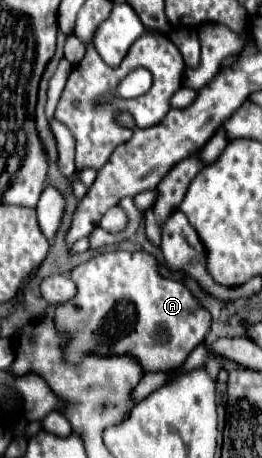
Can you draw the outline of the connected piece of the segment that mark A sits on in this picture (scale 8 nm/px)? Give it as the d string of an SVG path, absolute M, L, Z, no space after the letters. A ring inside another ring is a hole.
M106 252L96 254L88 262L76 266L70 272L70 278L78 286L78 296L72 298L68 304L56 306L54 318L60 332L68 332L72 336L70 346L66 348L66 356L72 362L78 362L84 358L86 352L94 352L100 356L138 356L140 366L146 372L166 372L180 368L188 354L204 342L204 336L210 328L210 312L198 304L198 300L192 296L192 292L178 280L166 278L160 274L158 260L144 252Z

